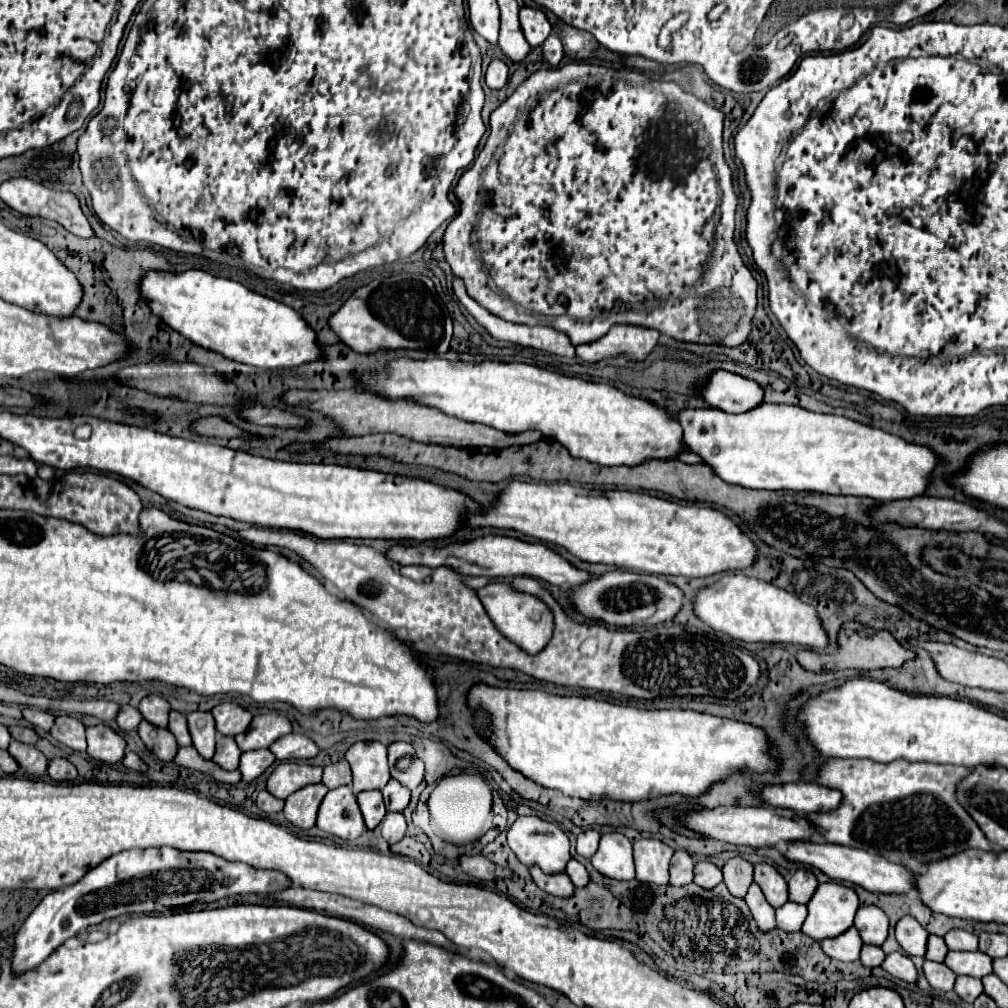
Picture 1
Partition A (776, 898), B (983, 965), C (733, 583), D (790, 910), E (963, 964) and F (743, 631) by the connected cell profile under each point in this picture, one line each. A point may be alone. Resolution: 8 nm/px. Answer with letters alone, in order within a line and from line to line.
A
B E
C F
D

